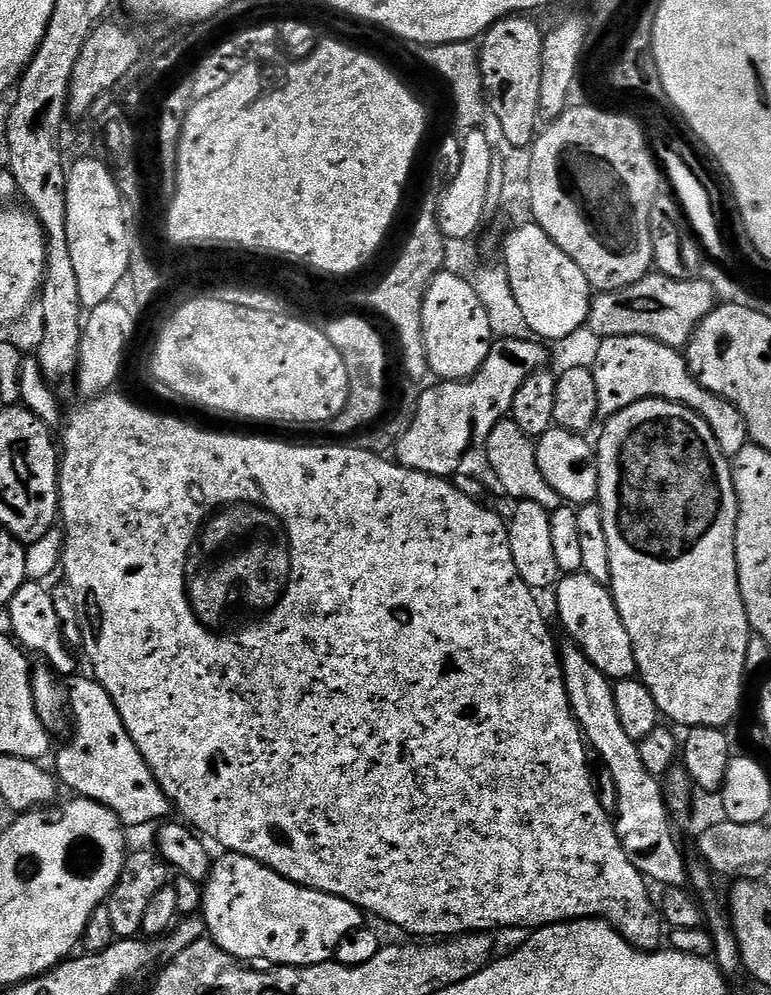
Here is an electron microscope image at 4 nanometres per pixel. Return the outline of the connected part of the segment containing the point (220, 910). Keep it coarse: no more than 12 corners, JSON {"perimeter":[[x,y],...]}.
{"perimeter":[[228,852],[207,935],[241,962],[305,968],[366,924],[337,896]]}

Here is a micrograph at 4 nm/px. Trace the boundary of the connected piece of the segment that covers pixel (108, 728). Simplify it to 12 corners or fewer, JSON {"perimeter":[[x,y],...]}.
{"perimeter":[[96,679],[66,688],[54,772],[129,829],[168,796]]}

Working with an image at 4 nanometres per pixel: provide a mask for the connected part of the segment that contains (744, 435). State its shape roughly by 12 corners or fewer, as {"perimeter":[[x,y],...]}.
{"perimeter":[[606,336],[591,366],[598,417],[643,400],[694,410],[722,454],[746,418],[692,375],[683,351]]}

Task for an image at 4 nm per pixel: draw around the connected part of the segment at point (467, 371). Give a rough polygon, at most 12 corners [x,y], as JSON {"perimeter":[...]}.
{"perimeter":[[467,275],[428,283],[422,334],[433,377],[469,380],[494,337]]}

